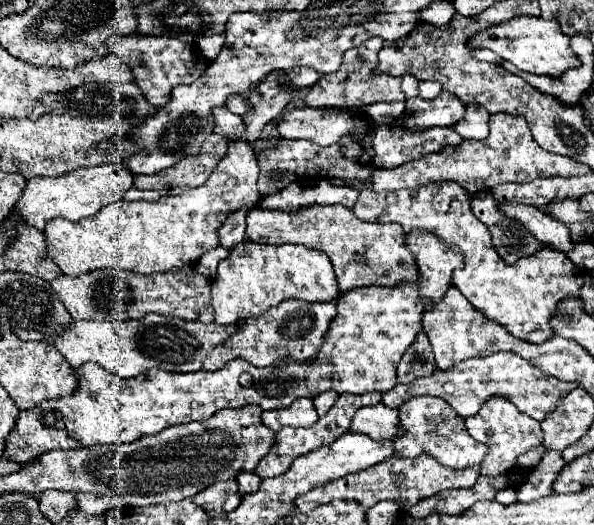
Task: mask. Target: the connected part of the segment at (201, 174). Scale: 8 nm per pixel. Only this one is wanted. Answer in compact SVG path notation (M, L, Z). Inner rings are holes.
M210 135L204 143L200 153L194 159L182 159L174 167L156 173L156 175L134 175L134 187L138 189L158 189L164 195L176 193L176 189L184 187L198 187L206 183L218 161L226 155L226 143L228 139Z

